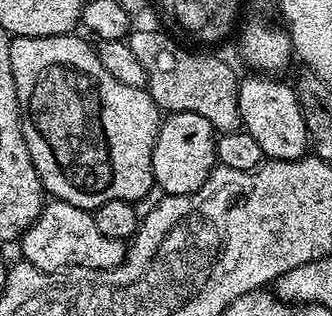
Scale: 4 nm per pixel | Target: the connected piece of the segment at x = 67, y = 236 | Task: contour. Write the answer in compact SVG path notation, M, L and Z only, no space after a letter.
M58 199L45 203L40 217L20 237L18 247L24 251L23 259L35 268L42 269L43 272L59 272L62 268L113 268L123 262L126 251L123 239L107 236L102 234L102 230L98 230L96 217L89 209L75 208L70 206L70 202L62 202Z

